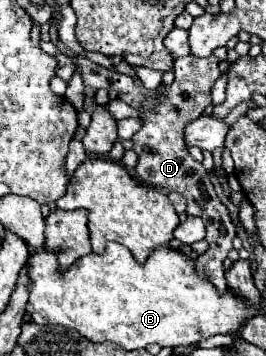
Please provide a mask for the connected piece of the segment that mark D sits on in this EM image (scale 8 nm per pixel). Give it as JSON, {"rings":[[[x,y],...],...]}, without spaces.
{"rings":[[[193,55],[181,57],[175,63],[175,81],[171,85],[161,85],[159,89],[145,89],[139,77],[133,75],[121,75],[115,71],[109,71],[101,65],[91,63],[89,59],[75,57],[77,69],[83,73],[85,87],[89,89],[111,89],[123,99],[127,105],[137,109],[143,119],[143,127],[133,135],[133,151],[139,155],[139,163],[135,167],[135,175],[141,183],[165,189],[165,191],[177,191],[187,199],[187,215],[201,217],[207,229],[207,243],[209,251],[197,257],[197,271],[199,275],[209,275],[213,279],[213,285],[219,291],[225,291],[225,271],[223,271],[223,259],[227,259],[227,253],[233,249],[231,241],[235,237],[235,225],[229,219],[227,207],[219,201],[213,183],[201,163],[197,163],[185,147],[181,147],[181,127],[189,123],[189,119],[197,119],[203,109],[211,103],[211,87],[221,77],[219,71],[219,59],[215,55],[199,59]]]}

